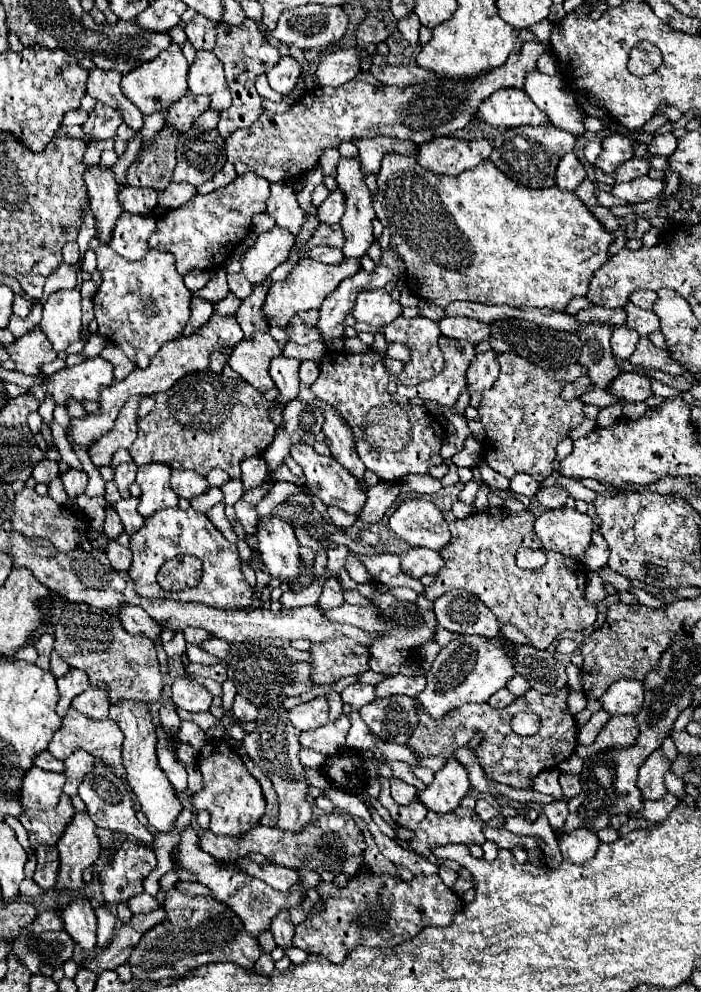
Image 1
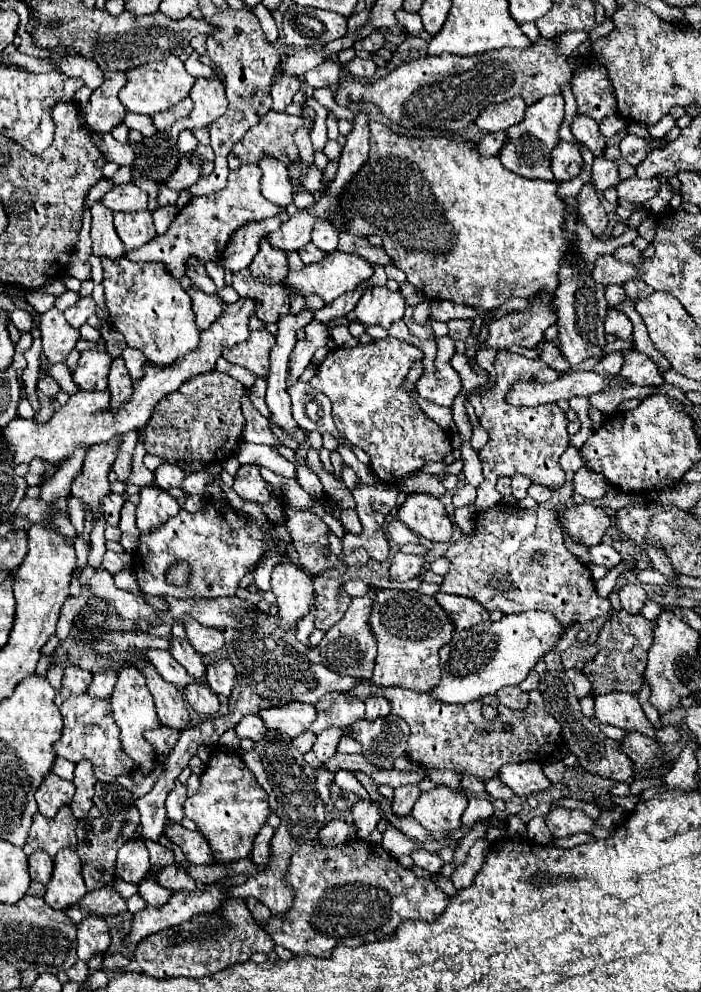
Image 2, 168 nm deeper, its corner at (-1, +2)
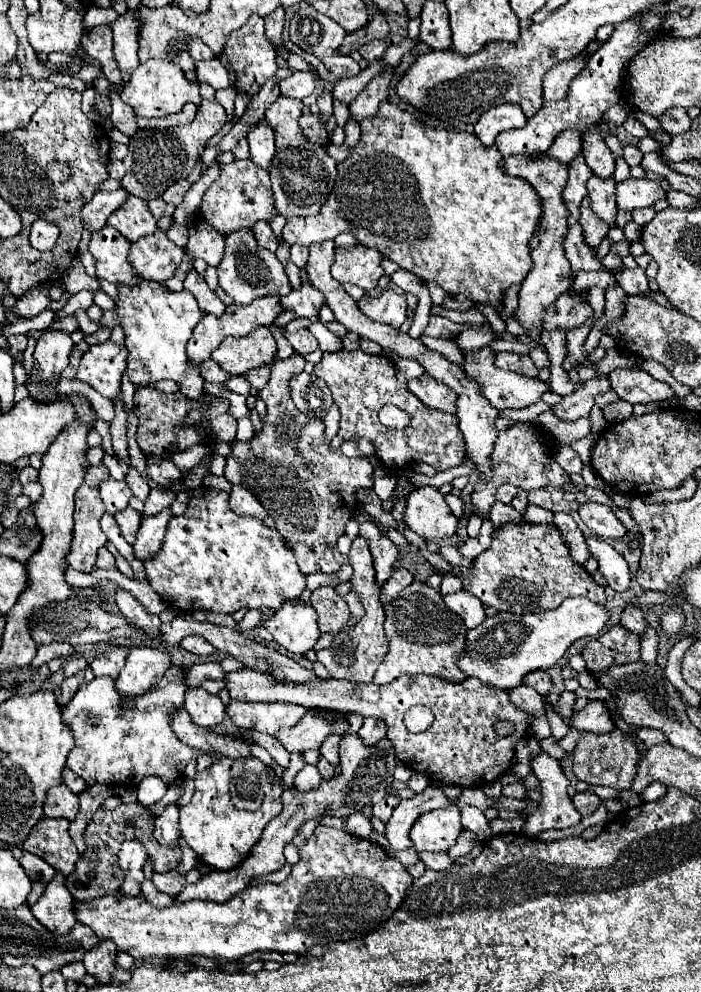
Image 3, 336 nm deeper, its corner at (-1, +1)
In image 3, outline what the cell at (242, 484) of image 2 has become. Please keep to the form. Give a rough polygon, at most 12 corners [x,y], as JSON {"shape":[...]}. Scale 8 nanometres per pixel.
{"shape":[[247,486],[231,488],[229,506],[235,514],[267,516]]}

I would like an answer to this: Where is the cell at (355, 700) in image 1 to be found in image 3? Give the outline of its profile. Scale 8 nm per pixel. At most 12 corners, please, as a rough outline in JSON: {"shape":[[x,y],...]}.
{"shape":[[307,712],[277,738],[289,752],[321,748],[349,730],[345,714]]}

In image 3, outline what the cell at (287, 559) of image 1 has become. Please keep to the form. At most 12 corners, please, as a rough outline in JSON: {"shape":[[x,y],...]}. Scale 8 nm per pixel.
{"shape":[[285,598],[263,626],[295,656],[321,634],[317,612]]}

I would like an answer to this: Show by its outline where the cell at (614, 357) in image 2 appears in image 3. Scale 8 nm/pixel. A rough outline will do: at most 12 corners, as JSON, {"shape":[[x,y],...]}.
{"shape":[[607,376],[583,382],[553,412],[561,420],[579,420],[609,392]]}

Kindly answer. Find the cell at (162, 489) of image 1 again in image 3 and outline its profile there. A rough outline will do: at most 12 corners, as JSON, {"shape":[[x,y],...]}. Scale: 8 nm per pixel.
{"shape":[[171,508],[143,516],[133,544],[139,560],[161,548]]}

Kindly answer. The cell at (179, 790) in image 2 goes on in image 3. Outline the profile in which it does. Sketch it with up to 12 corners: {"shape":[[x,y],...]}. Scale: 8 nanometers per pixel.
{"shape":[[169,804],[155,818],[161,846],[177,846],[179,804]]}

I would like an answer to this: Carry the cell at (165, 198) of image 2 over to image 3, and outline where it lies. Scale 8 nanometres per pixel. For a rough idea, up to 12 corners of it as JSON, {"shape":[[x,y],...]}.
{"shape":[[163,198],[151,200],[149,210],[159,220],[171,216],[175,206]]}

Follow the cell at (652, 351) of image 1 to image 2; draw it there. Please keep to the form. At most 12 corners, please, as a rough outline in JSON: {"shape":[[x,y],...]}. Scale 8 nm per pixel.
{"shape":[[635,349],[623,351],[619,377],[631,385],[663,383],[657,365]]}

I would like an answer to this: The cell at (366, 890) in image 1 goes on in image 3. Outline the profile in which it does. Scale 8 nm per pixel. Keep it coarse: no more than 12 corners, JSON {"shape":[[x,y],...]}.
{"shape":[[317,826],[285,882],[229,902],[75,902],[135,958],[305,956],[377,930],[413,886]]}

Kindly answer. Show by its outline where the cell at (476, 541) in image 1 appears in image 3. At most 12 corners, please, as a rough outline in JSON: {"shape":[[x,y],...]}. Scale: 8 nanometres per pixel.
{"shape":[[503,524],[463,590],[497,612],[605,606],[555,524]]}

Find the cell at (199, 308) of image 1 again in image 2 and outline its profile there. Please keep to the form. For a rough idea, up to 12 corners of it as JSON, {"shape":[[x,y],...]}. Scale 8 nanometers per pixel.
{"shape":[[195,285],[187,289],[193,299],[197,327],[209,325],[223,313],[217,295],[207,295]]}

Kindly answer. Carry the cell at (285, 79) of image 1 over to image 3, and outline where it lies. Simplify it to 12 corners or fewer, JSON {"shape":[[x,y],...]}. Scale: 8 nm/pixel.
{"shape":[[279,94],[269,168],[277,210],[311,216],[331,194],[337,162],[297,124],[303,102]]}

